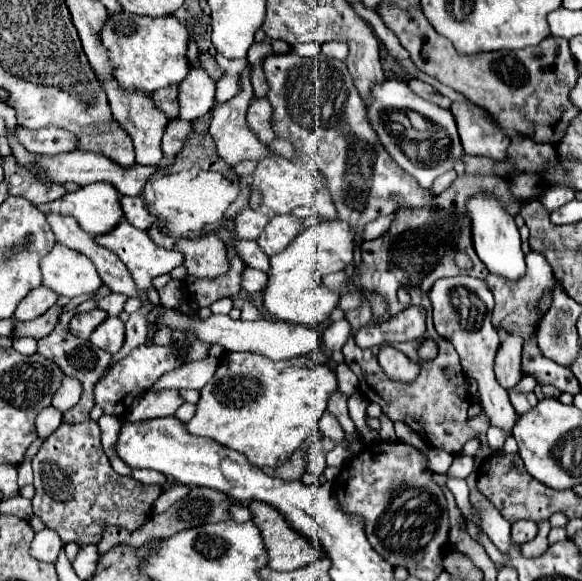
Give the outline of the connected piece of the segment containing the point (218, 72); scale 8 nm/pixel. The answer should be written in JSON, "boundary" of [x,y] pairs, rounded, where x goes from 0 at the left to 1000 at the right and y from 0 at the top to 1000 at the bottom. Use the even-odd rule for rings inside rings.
{"boundary":[[[344,91],[340,95],[340,105],[337,108],[330,108],[330,112],[337,112],[337,115],[347,115],[368,139],[375,139],[378,133],[385,133],[385,122],[378,119],[378,112],[371,108],[371,102],[364,98],[364,95],[354,95],[354,91]]]}

